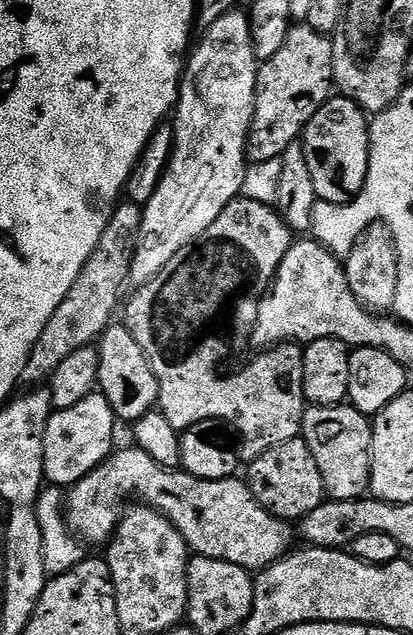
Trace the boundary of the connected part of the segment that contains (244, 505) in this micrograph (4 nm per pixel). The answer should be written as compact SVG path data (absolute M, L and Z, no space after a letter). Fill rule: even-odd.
M129 445L126 451L114 450L109 458L104 459L95 470L87 473L87 477L80 479L71 488L67 495L65 520L69 523L70 531L78 538L87 543L89 541L101 543L101 545L108 544L113 538L113 530L117 528L117 522L121 520L123 508L130 502L128 499L134 495L137 498L134 500L153 508L163 517L167 517L171 525L175 525L175 529L185 538L185 543L193 555L211 557L219 561L231 561L231 565L239 565L245 571L260 573L290 554L294 546L292 543L293 535L295 539L295 531L294 528L293 531L289 528L292 526L286 520L276 519L270 511L263 509L263 505L259 505L259 501L253 499L248 482L241 480L240 483L239 480L240 478L237 477L219 481L200 479L187 474L183 469L159 465L151 461L151 457L147 457L147 453L143 453L137 446Z

